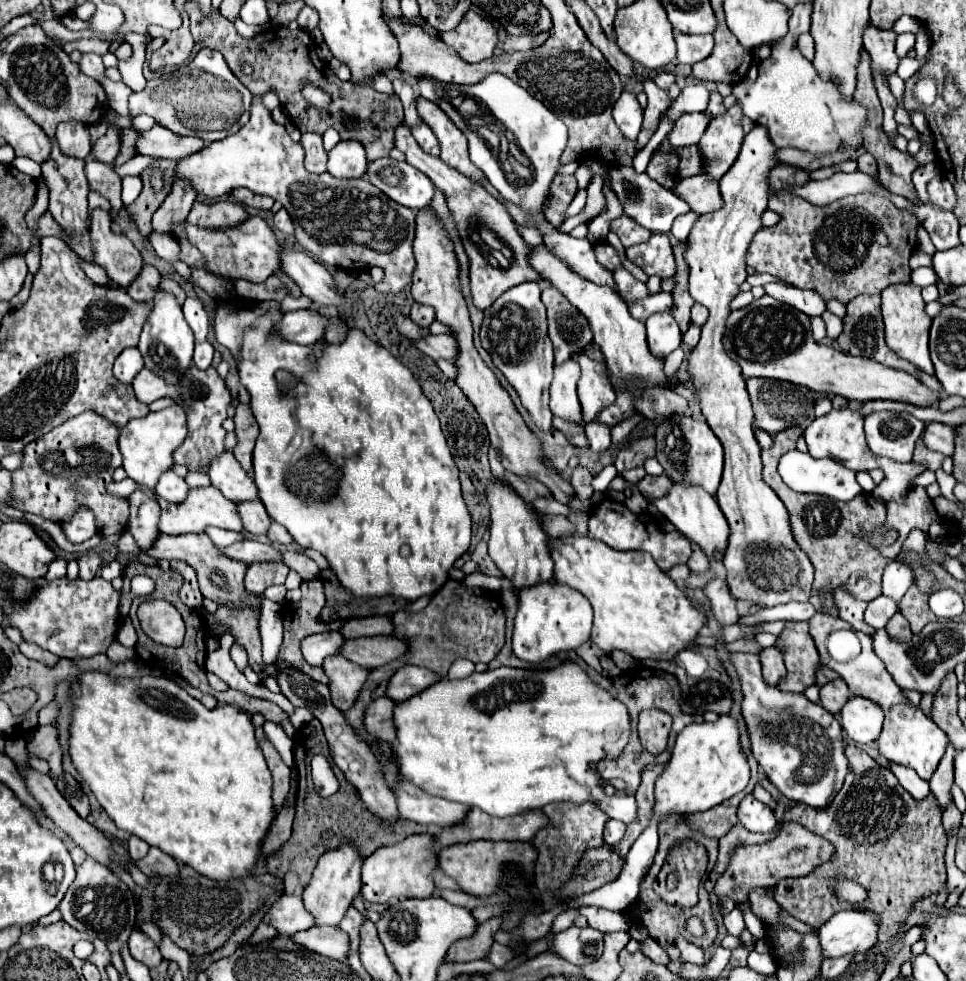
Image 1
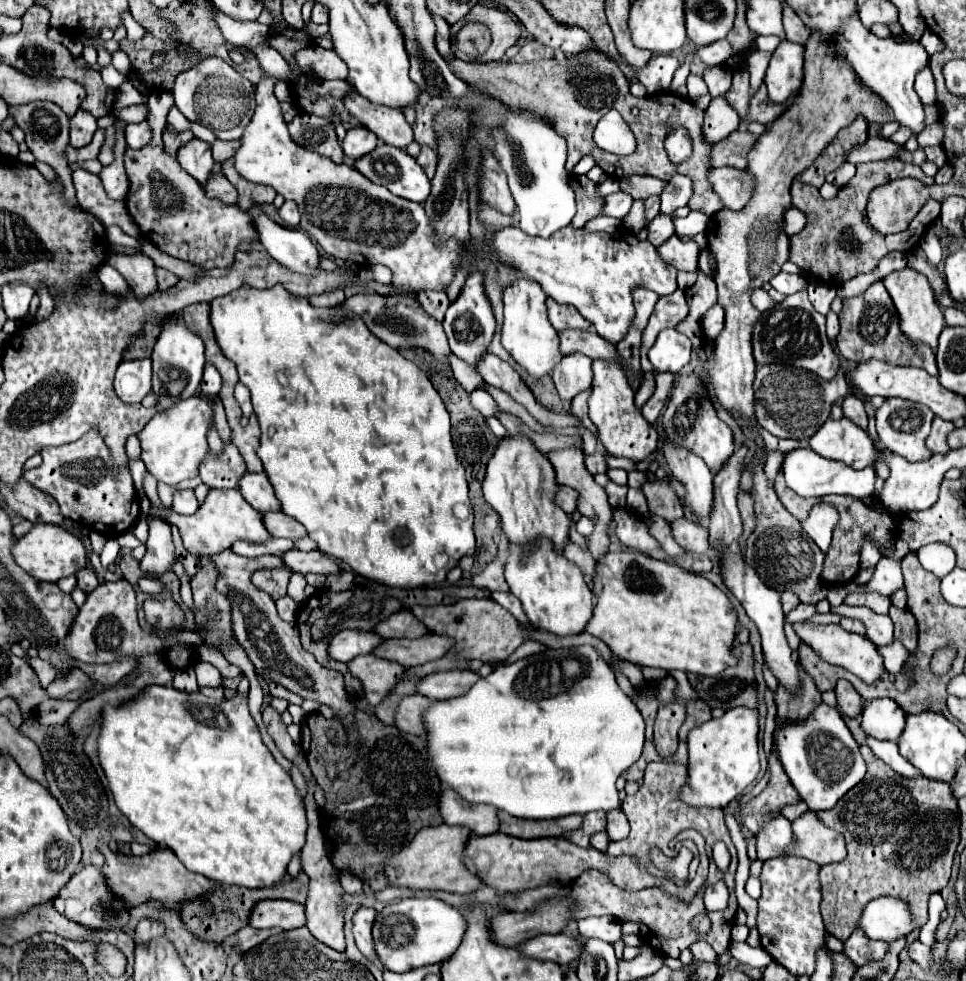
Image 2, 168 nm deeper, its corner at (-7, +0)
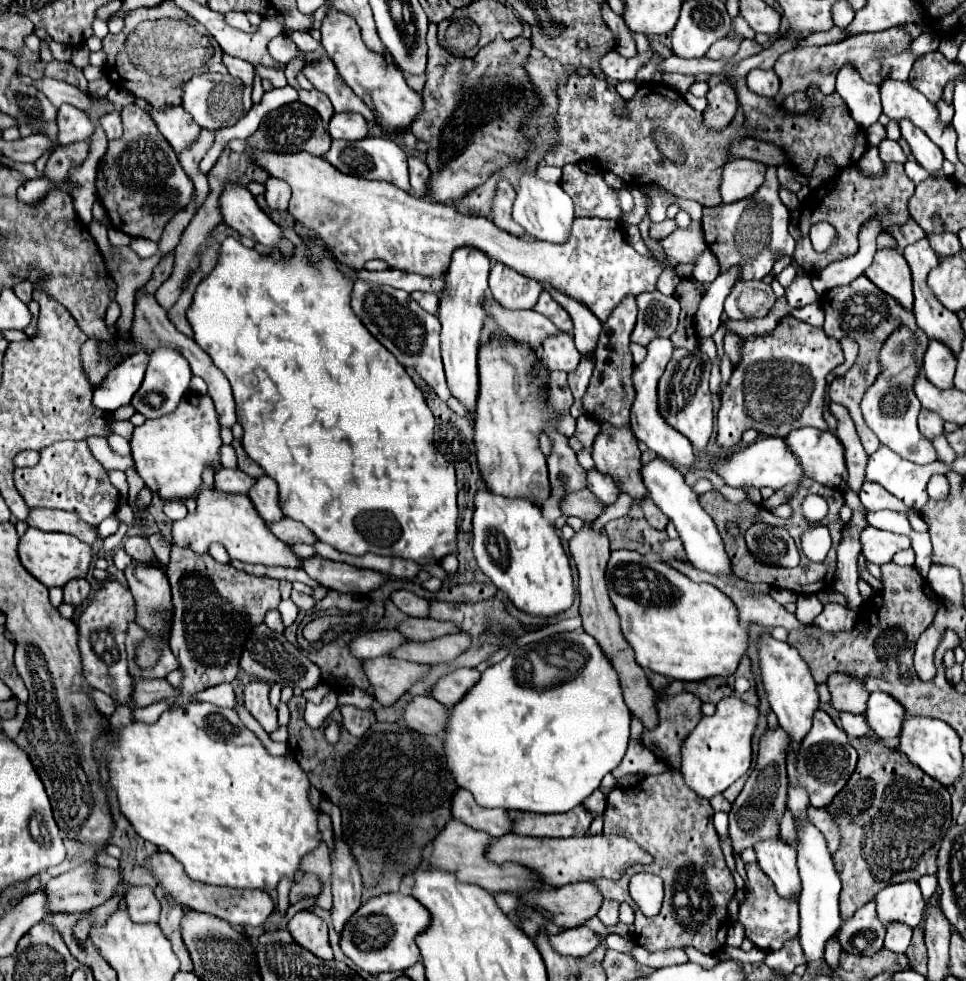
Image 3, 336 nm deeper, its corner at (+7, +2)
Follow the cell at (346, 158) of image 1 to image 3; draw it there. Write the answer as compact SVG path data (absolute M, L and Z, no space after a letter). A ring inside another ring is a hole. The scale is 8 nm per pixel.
M334 113L330 119L328 133L332 139L346 139L346 141L356 141L364 139L368 135L364 117L358 113Z

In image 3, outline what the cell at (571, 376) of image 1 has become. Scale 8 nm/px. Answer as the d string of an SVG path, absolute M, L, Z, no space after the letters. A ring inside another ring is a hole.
M556 333L556 337L548 337L544 341L544 363L548 365L548 371L566 371L570 373L580 363L580 353L574 347L572 333Z

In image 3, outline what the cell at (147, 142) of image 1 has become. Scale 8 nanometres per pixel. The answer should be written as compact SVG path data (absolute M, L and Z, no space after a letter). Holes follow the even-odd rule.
M108 113L100 117L100 127L104 129L104 133L108 135L108 139L118 139L122 135L122 121L120 121L120 113Z

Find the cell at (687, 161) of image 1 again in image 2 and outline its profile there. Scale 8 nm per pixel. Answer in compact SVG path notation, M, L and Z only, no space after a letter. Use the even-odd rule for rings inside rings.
M734 131L726 139L718 141L710 149L710 163L712 167L746 167L746 155L754 145L754 137L748 131Z

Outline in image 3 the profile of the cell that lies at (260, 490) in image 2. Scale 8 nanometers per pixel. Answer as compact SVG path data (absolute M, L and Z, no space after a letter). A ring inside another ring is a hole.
M266 475L260 477L256 481L256 485L252 487L252 491L248 493L248 497L252 497L254 507L258 509L262 519L266 519L268 523L284 519L284 513L278 503L278 485L270 477L266 477Z

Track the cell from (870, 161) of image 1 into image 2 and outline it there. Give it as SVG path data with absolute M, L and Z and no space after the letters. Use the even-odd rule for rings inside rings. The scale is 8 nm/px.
M898 159L860 163L858 171L850 179L850 183L844 185L840 189L840 195L830 201L822 199L816 187L794 181L792 183L792 205L796 209L804 211L804 215L808 217L808 223L798 235L790 237L790 261L796 263L800 267L800 271L804 271L808 275L816 275L824 283L834 283L836 279L840 279L840 283L844 283L860 273L872 273L878 267L880 259L896 249L902 253L910 253L920 243L920 237L926 235L932 221L940 215L940 203L936 199L928 199L924 203L924 207L912 219L908 231L902 231L902 233L896 233L890 237L878 233L866 217L868 193L874 187L884 185L892 179L900 179L900 177L914 177L914 179L920 179L924 185L934 183L934 179L924 175L920 167L916 167L912 163L898 161Z

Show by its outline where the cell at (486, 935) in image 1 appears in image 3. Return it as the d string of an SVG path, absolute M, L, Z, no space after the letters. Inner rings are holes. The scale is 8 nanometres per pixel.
M590 881L548 891L534 891L522 897L522 903L526 905L534 903L548 909L554 915L554 923L562 929L584 925L598 913L602 901L604 897L600 897L600 889L596 889Z

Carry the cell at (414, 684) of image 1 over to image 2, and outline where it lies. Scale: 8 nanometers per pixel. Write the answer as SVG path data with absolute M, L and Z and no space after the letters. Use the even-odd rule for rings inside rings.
M464 669L464 671L438 671L438 673L426 675L424 679L418 681L416 693L428 697L430 701L450 699L450 697L466 693L478 679L480 679L480 675L474 671L468 671L468 669Z

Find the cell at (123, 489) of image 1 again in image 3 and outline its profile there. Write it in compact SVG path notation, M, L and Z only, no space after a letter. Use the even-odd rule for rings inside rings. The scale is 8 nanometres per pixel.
M112 433L112 435L108 437L108 443L110 443L110 447L112 447L114 451L118 451L118 453L122 453L122 455L130 455L130 443L128 443L124 437Z

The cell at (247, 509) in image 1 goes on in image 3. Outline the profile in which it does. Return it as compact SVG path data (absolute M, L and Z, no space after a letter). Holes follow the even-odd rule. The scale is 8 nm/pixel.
M284 519L284 521L278 521L278 523L268 523L268 527L272 529L272 533L288 543L288 545L294 545L294 543L308 543L308 545L314 545L318 539L316 535L302 523L294 521L294 519Z

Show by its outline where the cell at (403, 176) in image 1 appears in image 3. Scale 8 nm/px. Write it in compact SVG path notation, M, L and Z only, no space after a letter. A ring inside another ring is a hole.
M364 137L364 139L358 139L358 141L336 141L334 139L328 153L324 153L324 159L346 175L356 175L356 177L362 177L362 179L392 181L396 187L410 191L406 153L400 149L400 145L396 145L388 137Z

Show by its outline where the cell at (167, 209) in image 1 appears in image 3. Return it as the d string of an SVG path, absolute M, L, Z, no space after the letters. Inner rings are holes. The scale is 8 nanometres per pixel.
M152 103L146 105L146 111L156 121L160 133L168 139L174 151L180 155L190 143L196 141L200 127L192 119L192 115L184 109L184 105L168 105L164 109L156 109Z

